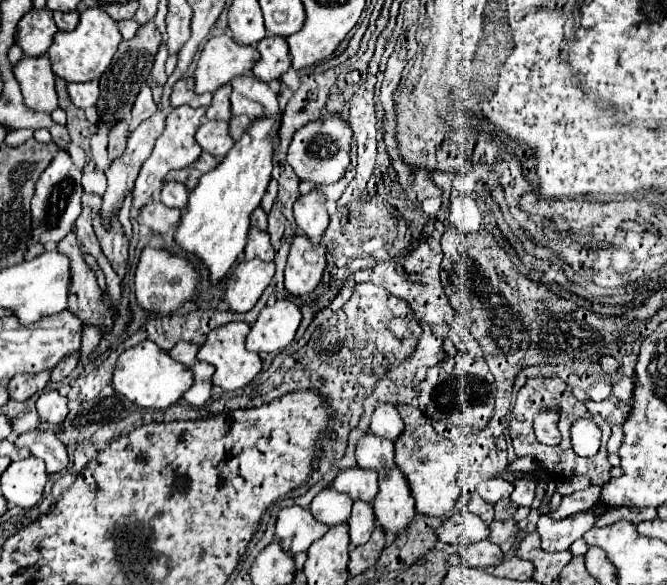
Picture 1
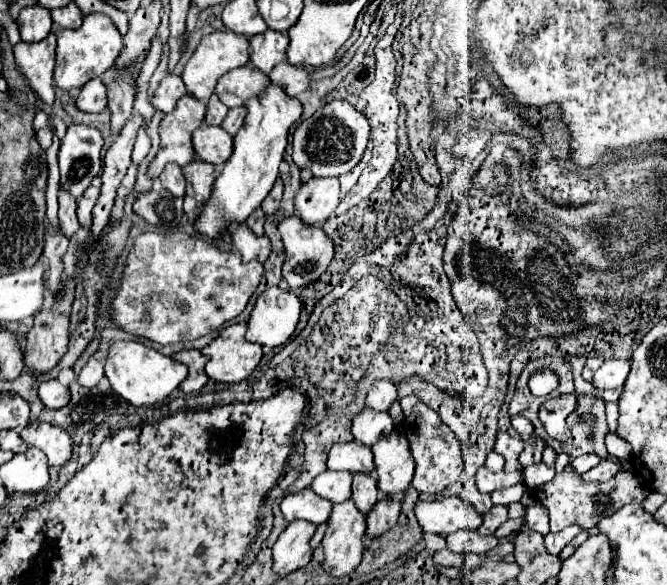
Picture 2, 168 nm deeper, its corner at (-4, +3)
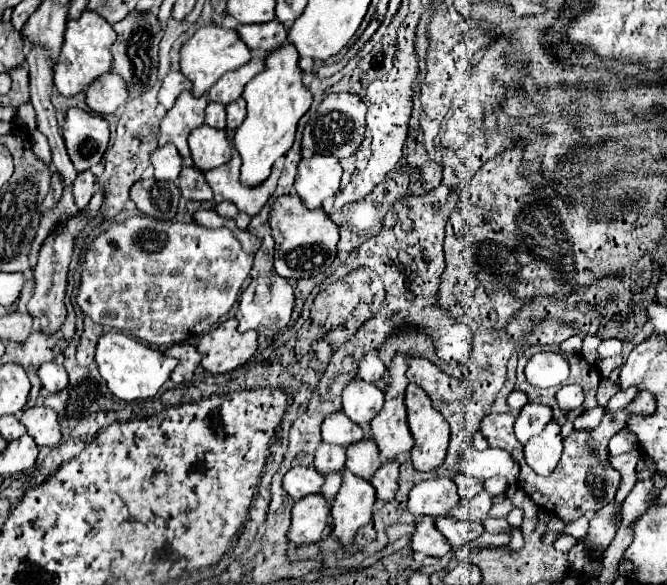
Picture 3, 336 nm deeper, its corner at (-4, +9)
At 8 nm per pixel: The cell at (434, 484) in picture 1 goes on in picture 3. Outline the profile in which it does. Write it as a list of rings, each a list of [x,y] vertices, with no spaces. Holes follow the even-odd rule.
[[[417,384],[407,386],[405,406],[407,406],[411,436],[415,440],[411,448],[413,466],[419,472],[435,470],[445,460],[447,442],[449,442],[449,424],[431,406],[429,396]]]

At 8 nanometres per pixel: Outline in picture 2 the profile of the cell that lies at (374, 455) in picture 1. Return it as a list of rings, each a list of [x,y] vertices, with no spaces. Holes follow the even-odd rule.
[[[365,408],[355,420],[353,420],[353,436],[355,440],[359,440],[365,446],[373,446],[377,444],[385,434],[389,434],[393,430],[393,420],[387,412],[373,412],[369,408]]]

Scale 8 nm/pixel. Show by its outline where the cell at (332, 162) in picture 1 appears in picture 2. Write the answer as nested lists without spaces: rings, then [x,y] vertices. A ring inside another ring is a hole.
[[[333,100],[303,120],[293,134],[293,162],[299,168],[311,166],[313,176],[343,176],[351,172],[367,146],[369,122],[347,100]]]

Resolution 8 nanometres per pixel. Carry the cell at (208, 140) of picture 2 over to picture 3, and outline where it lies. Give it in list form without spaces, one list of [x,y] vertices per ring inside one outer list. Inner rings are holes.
[[[199,126],[189,134],[189,148],[193,166],[201,172],[217,168],[231,158],[231,146],[225,130],[213,130],[211,126]]]

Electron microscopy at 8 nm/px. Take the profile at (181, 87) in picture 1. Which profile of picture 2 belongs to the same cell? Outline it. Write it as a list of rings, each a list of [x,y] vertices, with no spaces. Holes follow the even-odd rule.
[[[169,74],[161,80],[159,88],[155,90],[155,96],[153,96],[153,106],[159,108],[161,112],[171,112],[177,104],[177,100],[181,96],[187,94],[187,88],[183,84],[183,78],[181,76],[175,76],[175,74]]]

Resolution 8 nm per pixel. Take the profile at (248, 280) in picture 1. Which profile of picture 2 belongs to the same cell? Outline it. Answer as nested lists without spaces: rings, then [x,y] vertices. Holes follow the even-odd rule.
[[[183,232],[137,236],[117,296],[113,320],[119,328],[159,344],[195,340],[239,316],[257,290],[265,268],[259,260],[243,262],[239,252],[223,252],[199,236]]]

